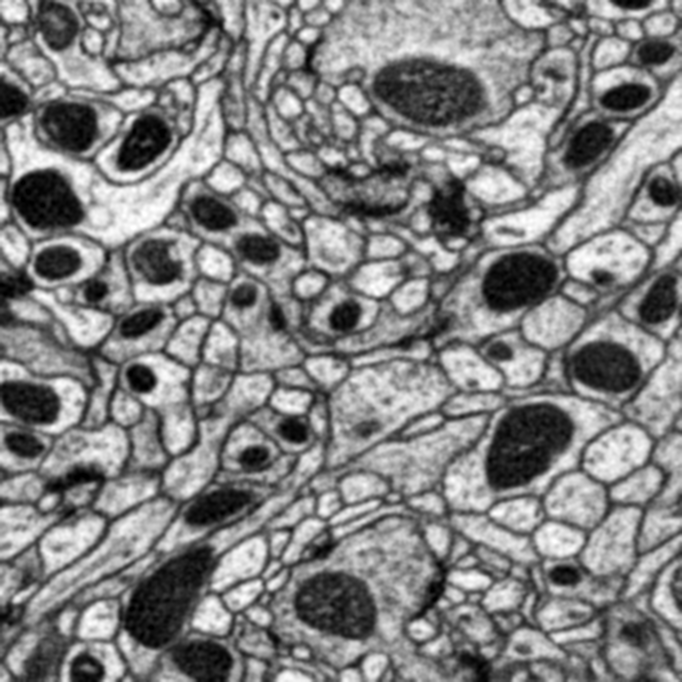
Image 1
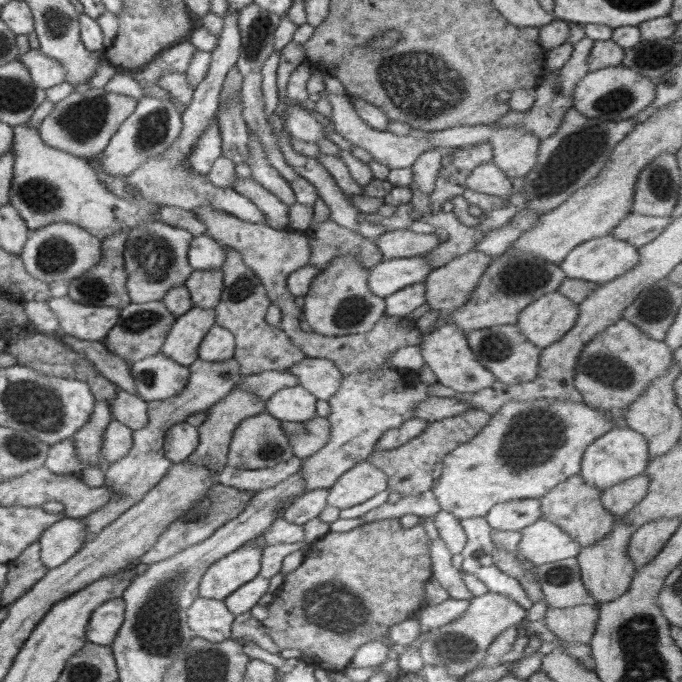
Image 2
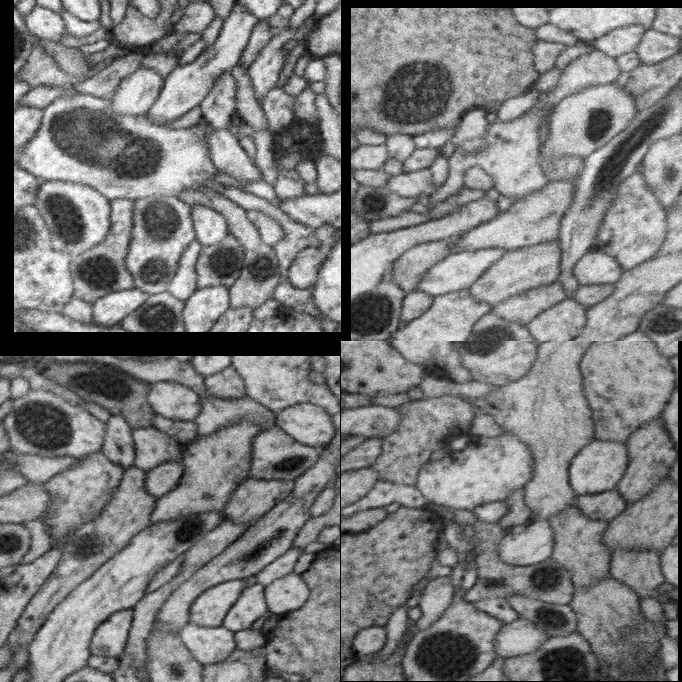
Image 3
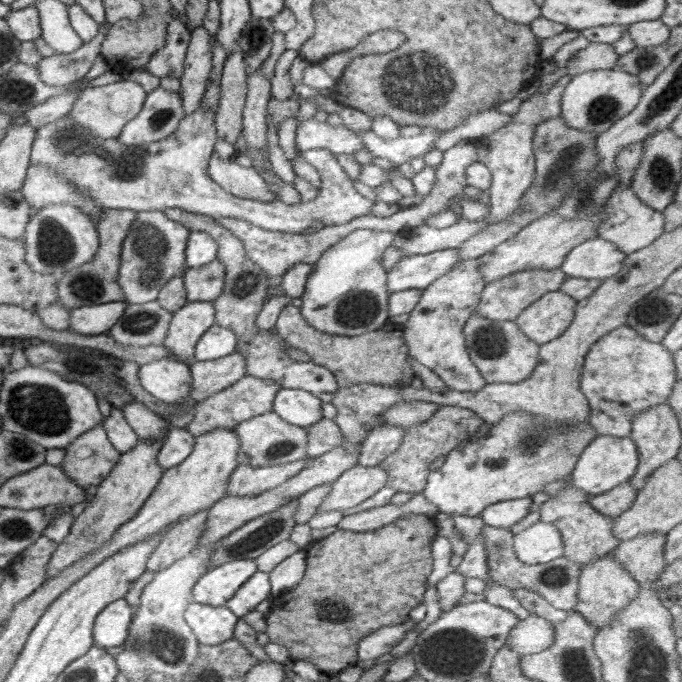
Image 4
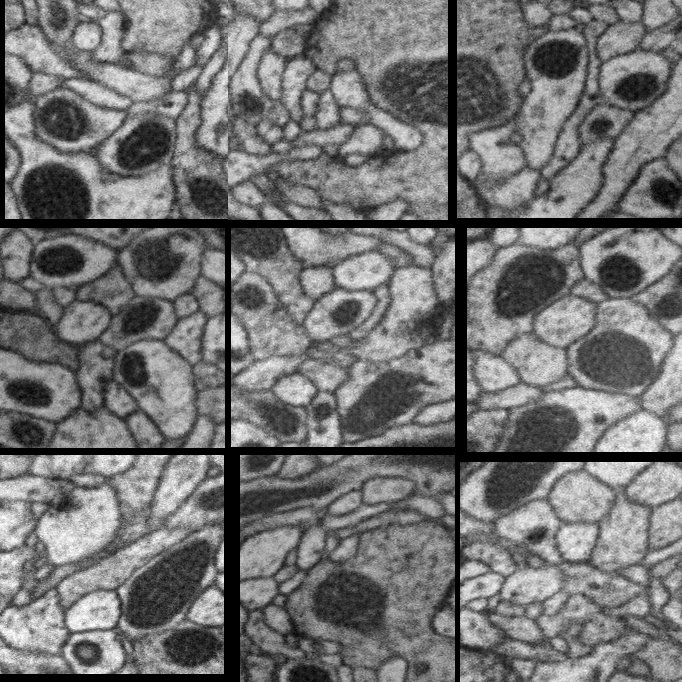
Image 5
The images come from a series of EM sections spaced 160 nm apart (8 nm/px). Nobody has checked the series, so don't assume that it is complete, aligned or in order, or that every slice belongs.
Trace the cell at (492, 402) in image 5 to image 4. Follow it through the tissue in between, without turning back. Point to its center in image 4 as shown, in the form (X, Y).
(407, 414)

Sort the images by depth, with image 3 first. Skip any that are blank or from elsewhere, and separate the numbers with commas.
3, 4, 2, 1, 5

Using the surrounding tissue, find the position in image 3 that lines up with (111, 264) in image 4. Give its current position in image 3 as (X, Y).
(124, 255)

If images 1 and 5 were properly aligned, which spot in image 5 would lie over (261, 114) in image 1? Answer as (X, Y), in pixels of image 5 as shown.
(253, 106)

